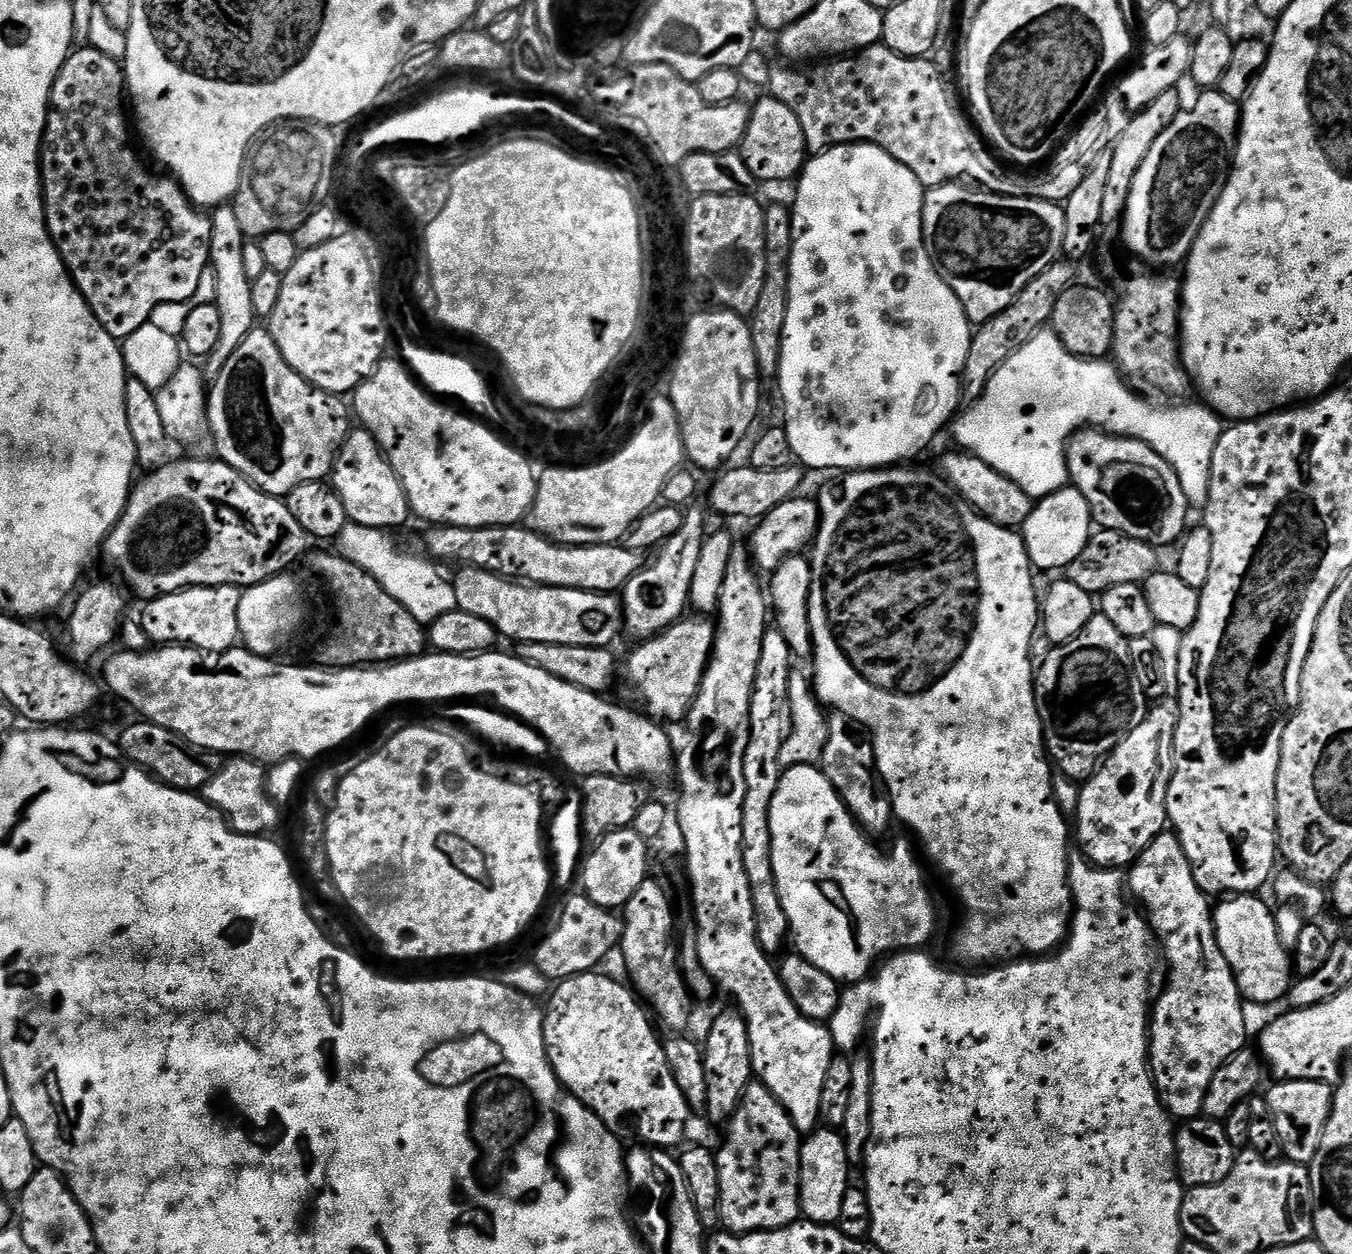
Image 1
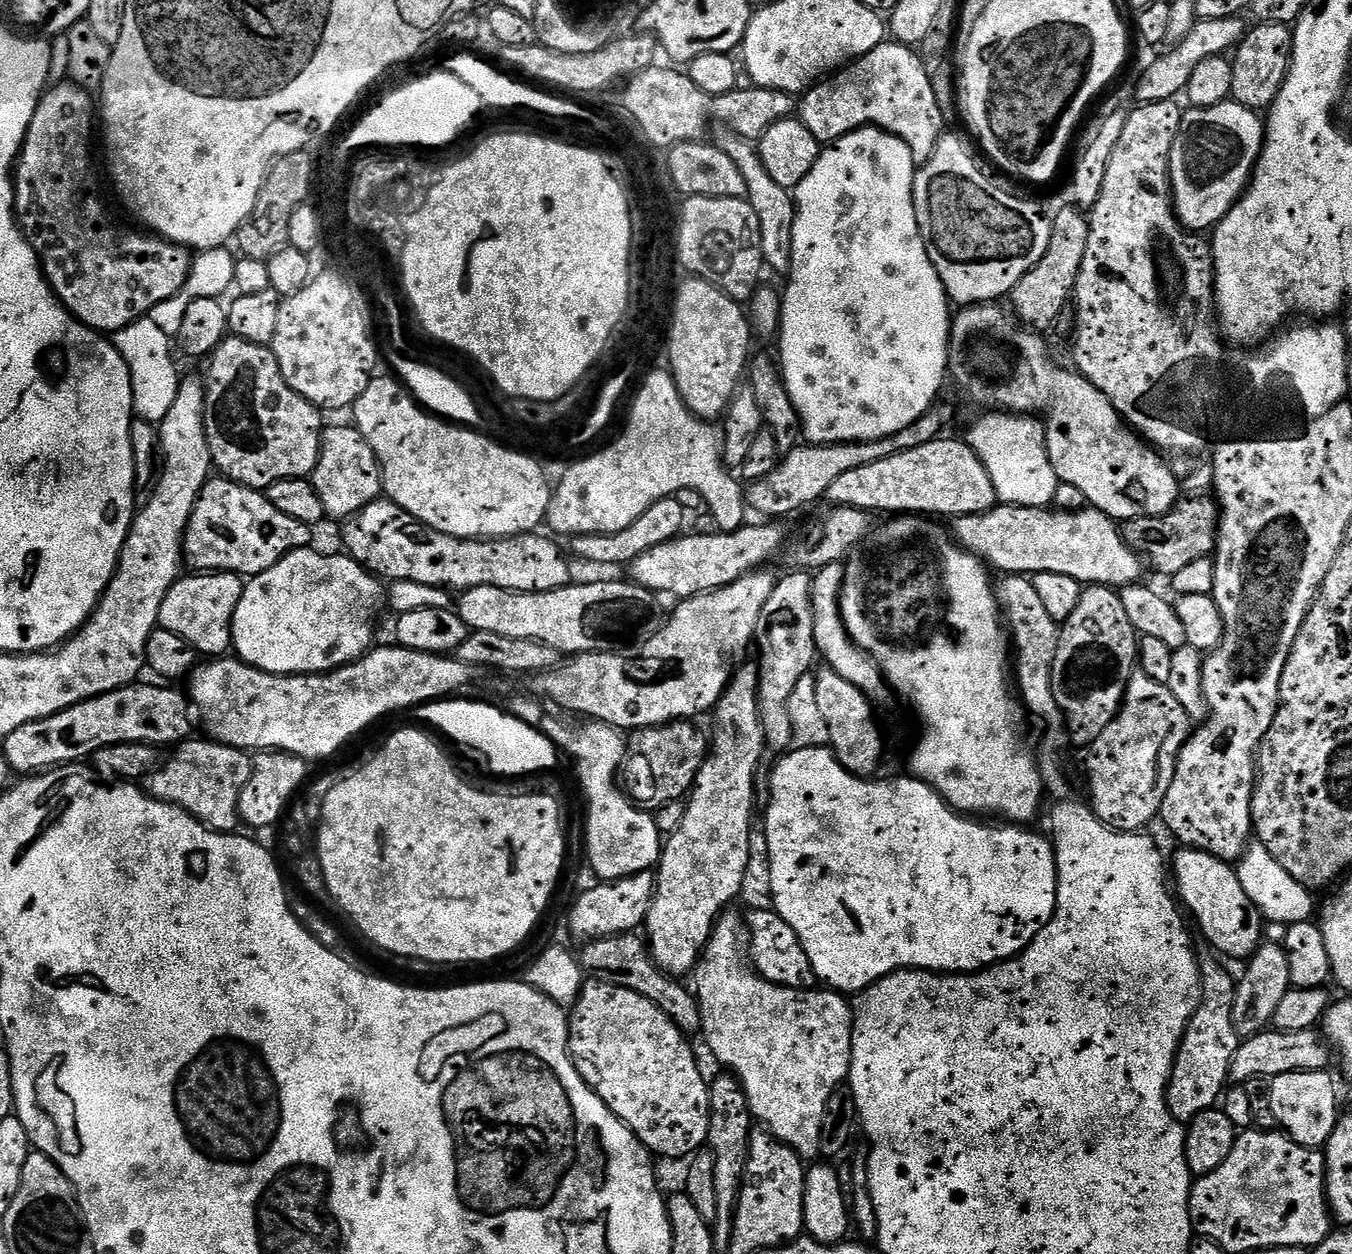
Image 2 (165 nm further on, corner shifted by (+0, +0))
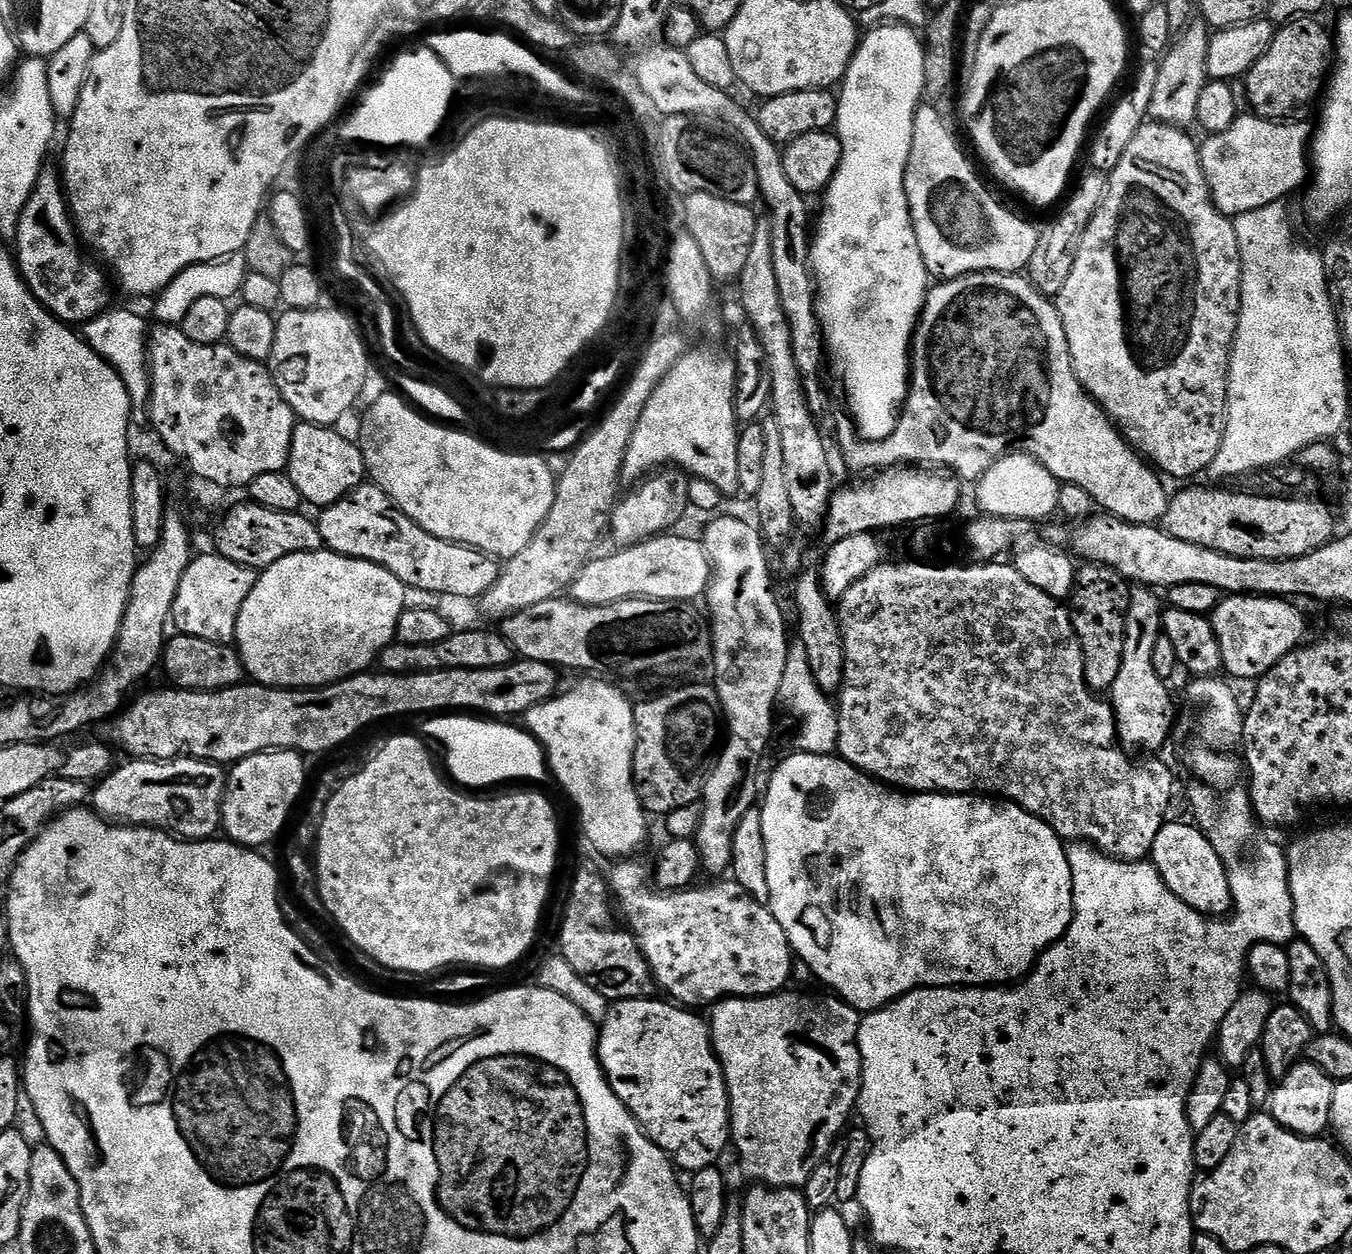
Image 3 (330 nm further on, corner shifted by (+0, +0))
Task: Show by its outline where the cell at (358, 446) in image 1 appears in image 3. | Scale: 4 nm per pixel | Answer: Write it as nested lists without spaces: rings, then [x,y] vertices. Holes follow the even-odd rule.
[[[297,423],[286,471],[294,486],[298,486],[298,494],[302,494],[305,505],[313,504],[316,510],[329,508],[366,480],[359,443],[342,438],[335,427],[323,424]]]

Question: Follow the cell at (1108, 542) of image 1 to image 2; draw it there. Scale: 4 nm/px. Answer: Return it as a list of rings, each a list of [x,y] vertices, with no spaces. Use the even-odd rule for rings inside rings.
[[[1192,494],[1161,516],[1123,521],[1122,531],[1124,541],[1146,561],[1149,569],[1157,568],[1164,578],[1171,578],[1190,566],[1190,562],[1207,560],[1215,553],[1216,538],[1220,535],[1220,505],[1211,495]]]

